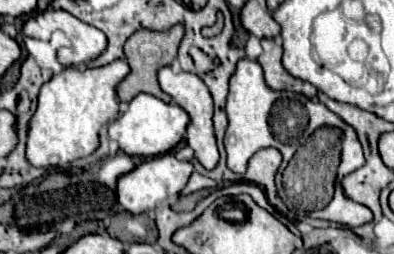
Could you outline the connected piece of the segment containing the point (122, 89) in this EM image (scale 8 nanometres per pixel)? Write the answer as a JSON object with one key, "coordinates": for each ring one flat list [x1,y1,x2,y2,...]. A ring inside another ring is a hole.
{"coordinates":[[174,25,172,29,164,31,164,33,156,33,156,31,148,31,148,29,140,29,136,31,134,35,128,37,126,45,124,45,124,53,126,53,126,61,130,65,130,75,116,87,116,95,122,103,128,103,132,97,136,97,136,93,148,93,148,95,154,95,166,103,172,101,172,97,168,97,158,81,156,81,156,71,164,65,170,65,174,59,176,59,176,53,178,53,178,47,180,47,180,41,182,41,182,35,184,35,184,27,182,25]]}

